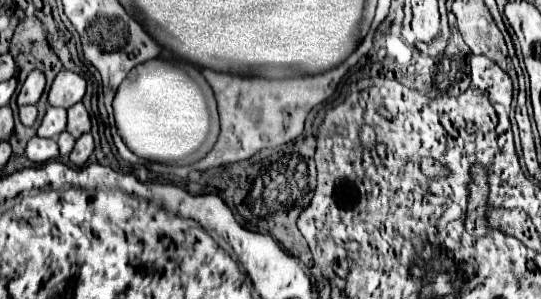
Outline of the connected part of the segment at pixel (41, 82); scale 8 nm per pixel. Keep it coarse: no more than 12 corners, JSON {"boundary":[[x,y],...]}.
{"boundary":[[33,70],[17,94],[17,106],[37,104],[45,88],[41,70]]}

